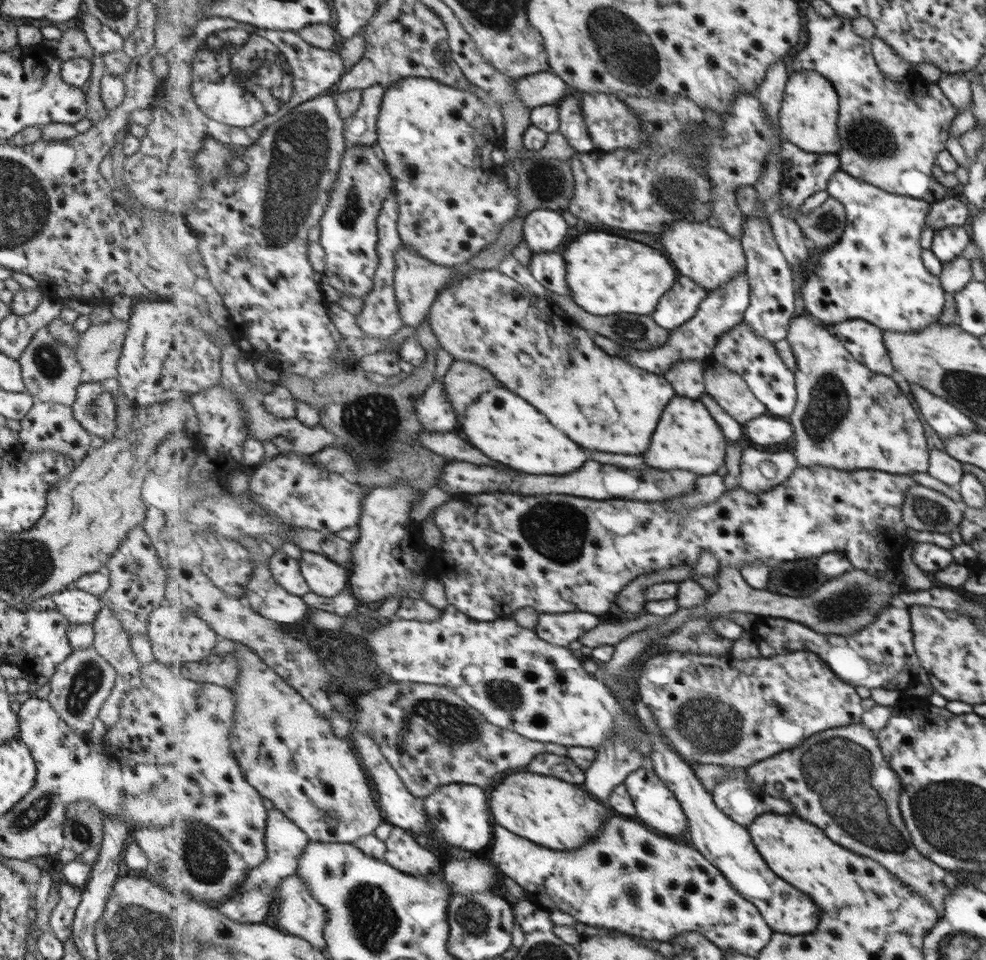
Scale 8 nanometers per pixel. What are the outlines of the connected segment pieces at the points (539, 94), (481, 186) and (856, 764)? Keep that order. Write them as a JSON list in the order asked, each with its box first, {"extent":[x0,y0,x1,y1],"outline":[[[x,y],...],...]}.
[{"extent":[517,70,570,109],"outline":[[[545,70],[517,79],[517,96],[531,109],[561,102],[570,89],[562,76]]]},{"extent":[377,77,521,268],"outline":[[[409,77],[389,85],[388,88],[389,90],[387,90],[387,94],[385,94],[380,115],[377,119],[377,145],[385,154],[386,164],[395,180],[396,199],[400,206],[398,231],[403,239],[403,244],[438,265],[458,268],[459,264],[468,264],[479,252],[483,252],[485,248],[489,248],[489,244],[495,244],[495,242],[497,242],[503,226],[509,224],[511,220],[515,220],[515,216],[517,216],[517,212],[519,212],[519,208],[521,208],[518,189],[512,189],[509,186],[504,166],[496,166],[493,164],[493,160],[491,160],[491,152],[499,146],[503,147],[505,141],[503,109],[487,91],[477,86],[475,86],[475,89],[471,89],[471,91],[463,91],[441,84],[440,81],[430,78]]]},{"extent":[746,724,961,915],"outline":[[[865,724],[845,725],[820,732],[809,737],[798,747],[786,750],[747,768],[746,774],[755,784],[763,787],[771,796],[788,800],[794,813],[804,817],[811,824],[824,829],[838,845],[849,849],[859,856],[871,857],[883,868],[888,869],[911,892],[918,894],[936,910],[938,915],[944,911],[944,899],[952,894],[961,882],[945,872],[943,868],[933,864],[922,853],[913,848],[912,839],[898,809],[899,793],[902,785],[897,774],[889,768],[880,753],[875,730],[871,731]]]}]

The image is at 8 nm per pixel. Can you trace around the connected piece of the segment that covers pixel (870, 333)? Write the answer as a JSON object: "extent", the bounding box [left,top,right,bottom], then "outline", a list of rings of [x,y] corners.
{"extent":[833,319,909,392],"outline":[[[849,319],[833,325],[835,335],[844,343],[849,354],[871,372],[893,376],[901,384],[901,392],[909,392],[908,382],[891,366],[882,341],[883,331],[861,319]]]}

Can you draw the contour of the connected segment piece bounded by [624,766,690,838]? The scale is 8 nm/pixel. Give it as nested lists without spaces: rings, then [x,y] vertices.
[[[643,766],[639,770],[631,772],[625,780],[628,791],[633,797],[634,803],[638,810],[637,816],[640,817],[645,826],[657,831],[659,834],[669,836],[683,836],[685,832],[690,831],[690,822],[682,807],[681,801],[677,795],[669,788],[653,768]]]

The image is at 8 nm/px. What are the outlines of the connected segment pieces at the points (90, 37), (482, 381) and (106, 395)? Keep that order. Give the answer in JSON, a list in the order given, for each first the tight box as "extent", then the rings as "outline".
[{"extent":[81,10,122,54],"outline":[[[83,10],[81,16],[81,31],[85,36],[87,45],[97,54],[119,51],[122,49],[122,39],[113,30],[101,24],[92,15]]]},{"extent":[443,361,501,416],"outline":[[[453,361],[443,378],[458,416],[481,395],[501,386],[500,380],[488,368],[469,361]]]},{"extent":[72,380,115,438],"outline":[[[84,380],[76,388],[72,410],[73,418],[90,435],[99,438],[115,437],[113,430],[114,410],[111,393],[105,391],[100,383]]]}]

